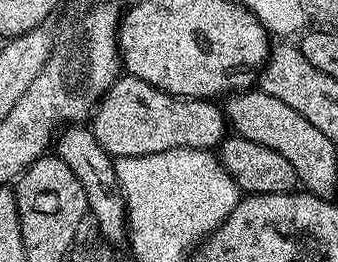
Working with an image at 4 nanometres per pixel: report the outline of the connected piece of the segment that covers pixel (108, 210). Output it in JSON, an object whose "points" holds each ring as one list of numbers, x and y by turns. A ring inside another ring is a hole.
{"points":[[68,125,55,136,54,154,66,165,70,165,74,175,82,184,82,189,86,193,86,201,91,218,96,218,96,223,100,226,100,231,105,240,112,245,120,245,126,239,126,220,128,210,124,207,124,194,118,185,118,173,113,156,98,145,98,137,94,137,91,126,88,125]]}

